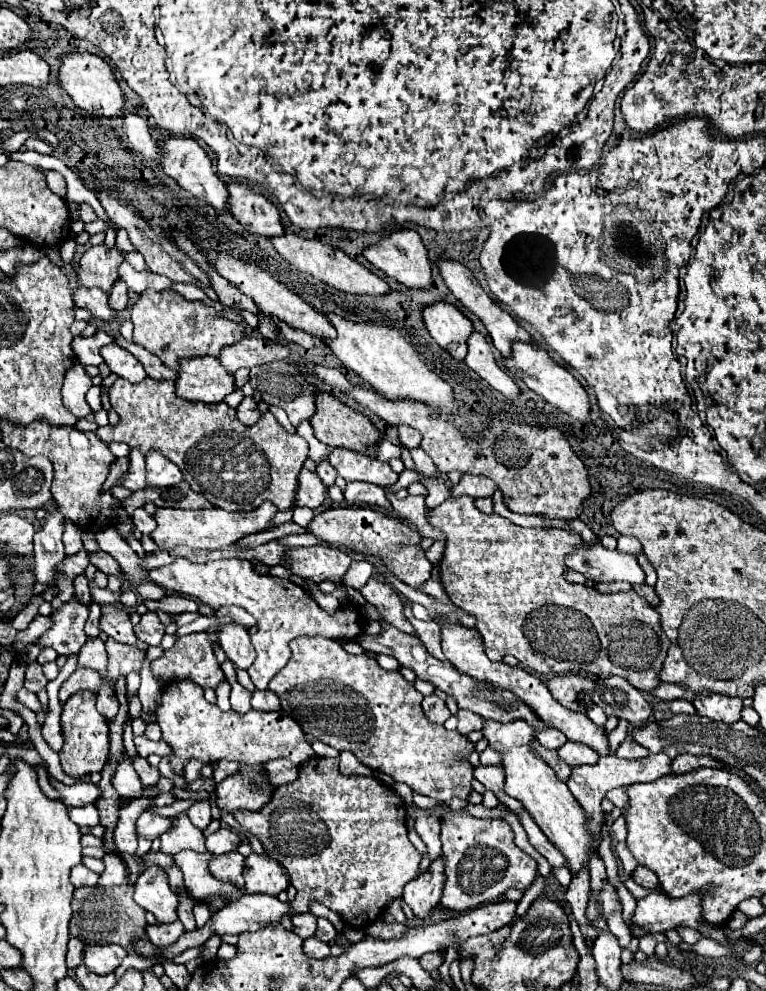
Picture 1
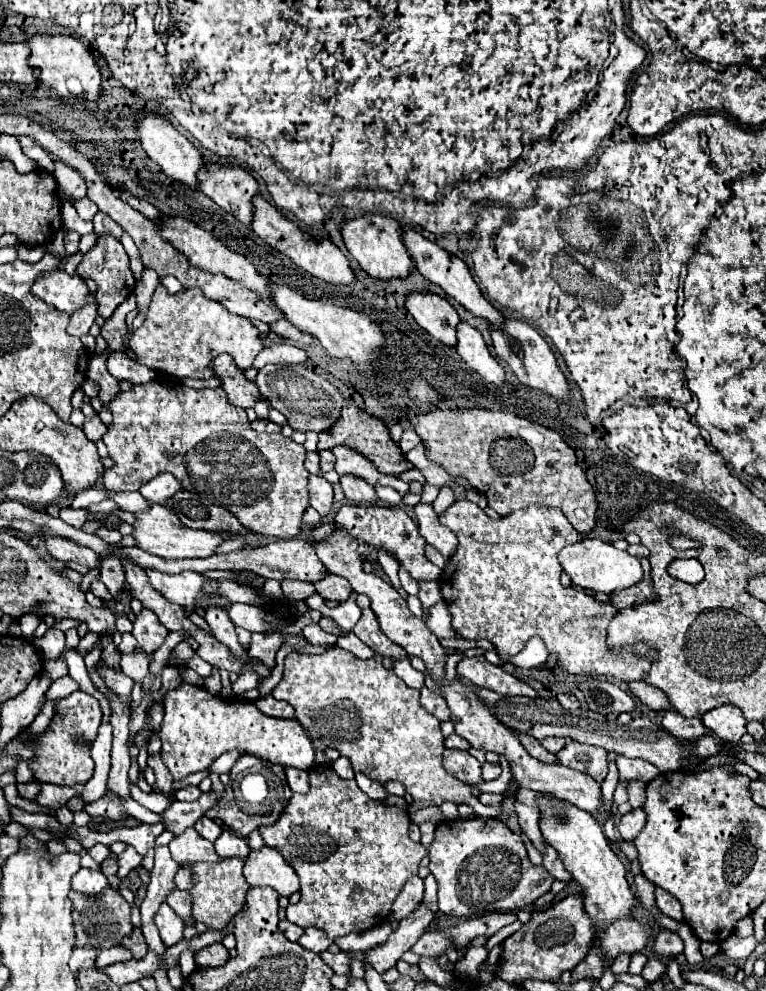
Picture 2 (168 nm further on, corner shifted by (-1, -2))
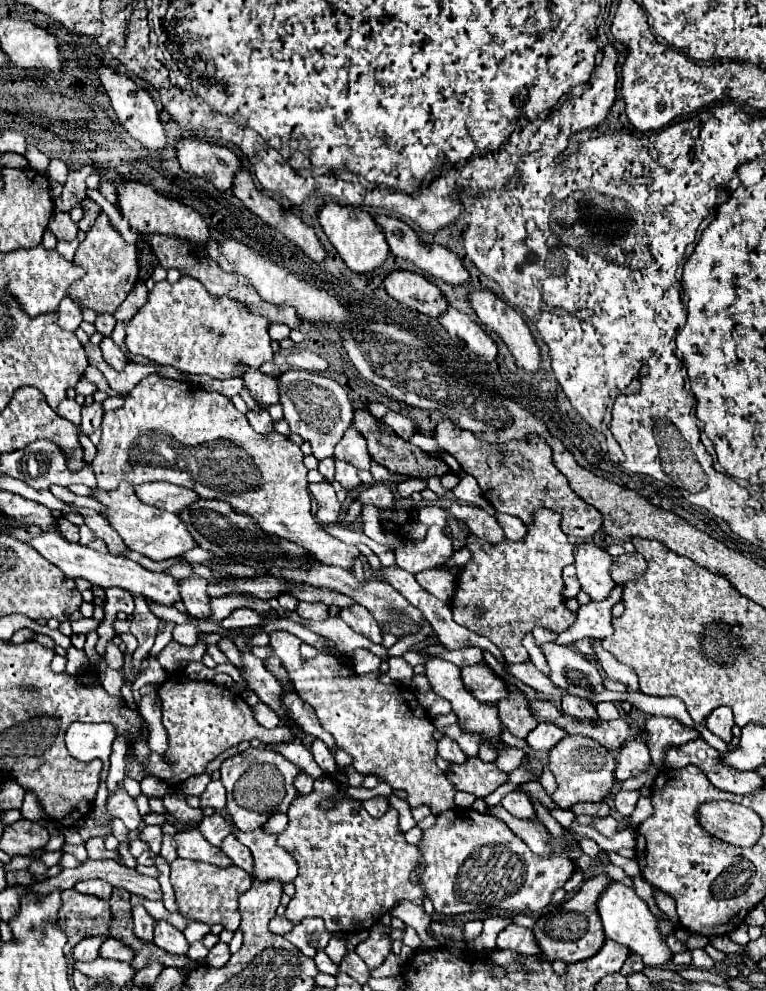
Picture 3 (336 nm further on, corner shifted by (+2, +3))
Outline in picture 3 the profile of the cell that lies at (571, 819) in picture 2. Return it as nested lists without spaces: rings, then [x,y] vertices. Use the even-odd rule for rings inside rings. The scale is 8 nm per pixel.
[[[611,882],[597,904],[599,904],[597,908],[599,908],[599,916],[603,920],[605,934],[609,940],[615,940],[615,942],[627,946],[633,954],[641,956],[645,966],[665,966],[671,962],[673,954],[667,948],[665,940],[661,938],[657,918],[649,912],[647,904],[639,896],[635,896],[633,888],[621,884],[621,882]]]

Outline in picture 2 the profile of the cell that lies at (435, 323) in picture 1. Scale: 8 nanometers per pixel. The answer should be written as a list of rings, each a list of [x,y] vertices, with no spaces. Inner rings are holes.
[[[412,293],[406,299],[406,309],[434,339],[448,347],[456,347],[456,329],[460,325],[460,317],[446,299],[434,293]]]

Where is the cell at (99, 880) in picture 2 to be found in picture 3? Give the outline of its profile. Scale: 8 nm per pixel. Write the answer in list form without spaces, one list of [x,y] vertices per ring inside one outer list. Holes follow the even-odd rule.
[[[89,880],[89,882],[77,882],[75,890],[81,892],[81,894],[97,896],[97,898],[101,898],[101,900],[109,900],[113,888],[111,888],[107,882],[101,882],[101,880]]]

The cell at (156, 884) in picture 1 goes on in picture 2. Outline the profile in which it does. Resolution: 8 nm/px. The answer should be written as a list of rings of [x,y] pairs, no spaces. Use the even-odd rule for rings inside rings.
[[[162,903],[160,909],[156,911],[154,915],[154,923],[160,931],[160,937],[164,941],[164,945],[172,945],[172,943],[178,943],[182,939],[182,929],[184,929],[184,923],[182,919],[172,911],[172,907],[168,903]]]

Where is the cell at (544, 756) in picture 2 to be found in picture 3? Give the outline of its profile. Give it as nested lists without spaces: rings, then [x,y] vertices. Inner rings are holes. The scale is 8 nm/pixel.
[[[511,692],[501,702],[497,702],[497,708],[499,708],[499,720],[517,738],[527,738],[527,734],[539,724],[527,698],[521,692]]]

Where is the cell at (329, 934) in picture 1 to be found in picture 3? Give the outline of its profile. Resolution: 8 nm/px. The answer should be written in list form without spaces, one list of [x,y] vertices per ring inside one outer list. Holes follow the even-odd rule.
[[[305,918],[295,924],[293,930],[285,934],[285,938],[295,944],[303,954],[315,958],[317,950],[323,950],[327,946],[331,934],[325,930],[321,918]]]

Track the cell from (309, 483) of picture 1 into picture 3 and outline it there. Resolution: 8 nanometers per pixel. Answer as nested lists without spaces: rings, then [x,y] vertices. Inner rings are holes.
[[[317,482],[311,484],[309,490],[317,498],[319,510],[317,510],[317,522],[319,524],[335,524],[341,514],[341,504],[337,500],[337,494],[329,482]]]

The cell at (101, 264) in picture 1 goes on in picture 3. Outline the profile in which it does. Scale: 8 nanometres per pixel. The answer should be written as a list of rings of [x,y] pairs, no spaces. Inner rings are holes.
[[[101,212],[95,220],[95,224],[87,230],[85,240],[79,244],[75,258],[75,264],[79,264],[85,270],[85,276],[69,286],[69,298],[73,298],[81,310],[91,308],[99,314],[109,312],[113,314],[117,306],[127,298],[127,294],[133,290],[139,274],[137,266],[137,244],[125,242],[125,238],[113,228],[109,222],[109,216]]]

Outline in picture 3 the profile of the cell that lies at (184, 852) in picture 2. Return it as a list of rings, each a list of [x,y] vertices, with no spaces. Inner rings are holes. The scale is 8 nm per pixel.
[[[197,828],[175,834],[175,842],[179,844],[179,850],[177,850],[179,858],[187,858],[193,862],[207,862],[207,864],[221,866],[221,868],[227,868],[233,864],[219,848],[211,846]]]

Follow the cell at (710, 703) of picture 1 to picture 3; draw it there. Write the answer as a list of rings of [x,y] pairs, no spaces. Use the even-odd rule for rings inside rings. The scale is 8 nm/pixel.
[[[721,706],[721,708],[713,710],[713,714],[705,720],[705,724],[723,742],[731,742],[731,738],[733,738],[733,734],[731,734],[731,728],[733,728],[733,712],[727,706]]]

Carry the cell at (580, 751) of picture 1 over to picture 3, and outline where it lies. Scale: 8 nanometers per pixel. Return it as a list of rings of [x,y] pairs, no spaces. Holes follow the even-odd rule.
[[[565,736],[549,752],[549,770],[557,782],[551,798],[561,810],[571,810],[579,802],[603,802],[615,784],[615,756],[597,740],[585,736]]]

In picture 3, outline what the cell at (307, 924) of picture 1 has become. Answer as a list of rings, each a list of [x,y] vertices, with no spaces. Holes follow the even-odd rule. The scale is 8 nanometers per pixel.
[[[275,916],[275,918],[269,922],[269,930],[271,930],[273,934],[279,934],[279,936],[287,934],[291,928],[293,928],[293,924],[291,924],[285,916]]]

